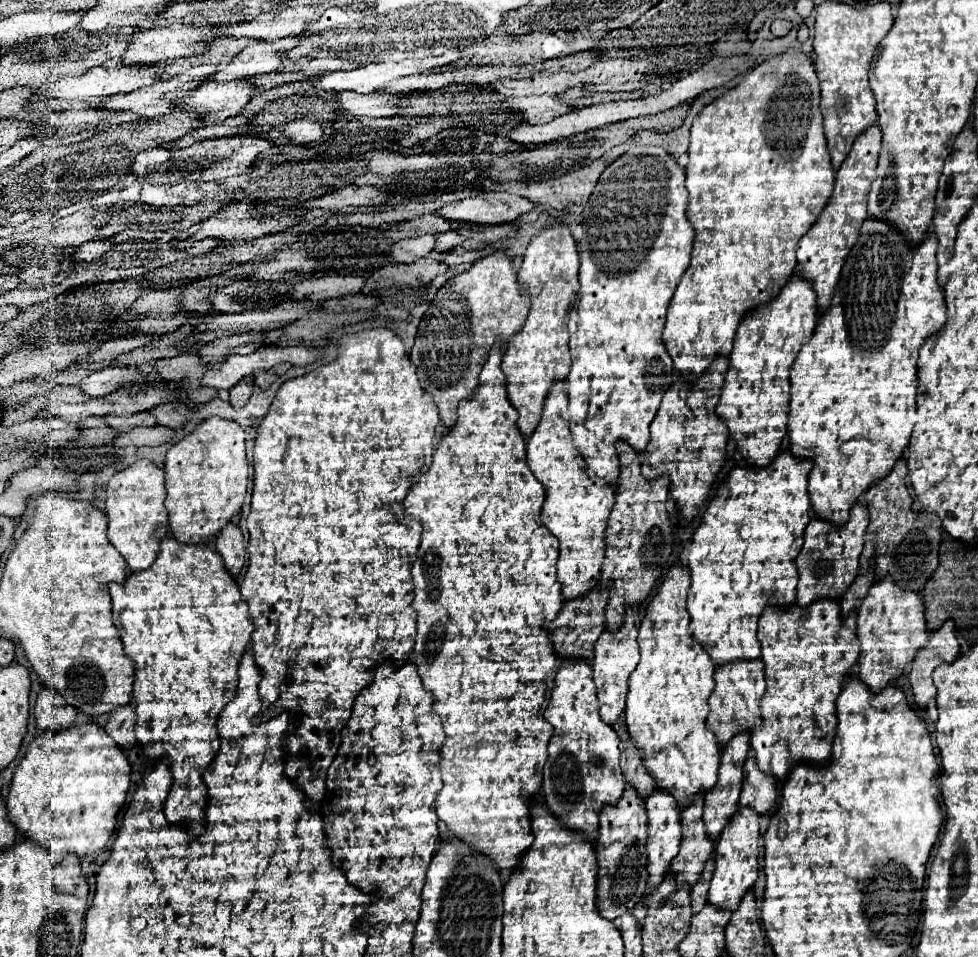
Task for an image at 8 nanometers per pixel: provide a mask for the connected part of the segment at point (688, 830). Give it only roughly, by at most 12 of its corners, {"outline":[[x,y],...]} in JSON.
{"outline":[[703,795],[681,813],[681,849],[671,863],[677,887],[693,887],[713,853]]}

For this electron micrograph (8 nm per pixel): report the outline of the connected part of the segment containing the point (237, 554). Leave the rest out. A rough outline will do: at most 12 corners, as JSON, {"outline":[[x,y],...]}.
{"outline":[[235,523],[219,533],[215,551],[237,579],[245,565],[245,541]]}

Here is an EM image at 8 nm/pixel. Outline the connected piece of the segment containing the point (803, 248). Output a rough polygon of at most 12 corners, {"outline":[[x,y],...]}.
{"outline":[[879,125],[857,137],[797,245],[797,275],[829,309],[867,217]]}

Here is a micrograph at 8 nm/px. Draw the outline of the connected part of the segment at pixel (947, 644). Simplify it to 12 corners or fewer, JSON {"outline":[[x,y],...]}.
{"outline":[[953,621],[931,633],[911,665],[909,681],[919,709],[935,697],[933,671],[959,657]]}

